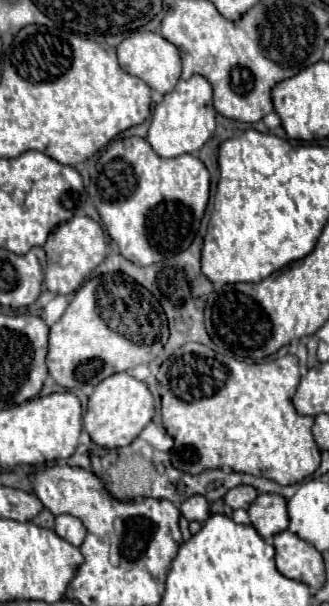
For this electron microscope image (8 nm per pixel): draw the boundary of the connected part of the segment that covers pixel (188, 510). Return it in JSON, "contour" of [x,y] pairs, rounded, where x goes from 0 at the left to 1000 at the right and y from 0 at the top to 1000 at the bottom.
{"contour":[[[578,820],[547,833],[547,843],[571,860],[620,863],[638,853],[638,833],[620,820]]]}

